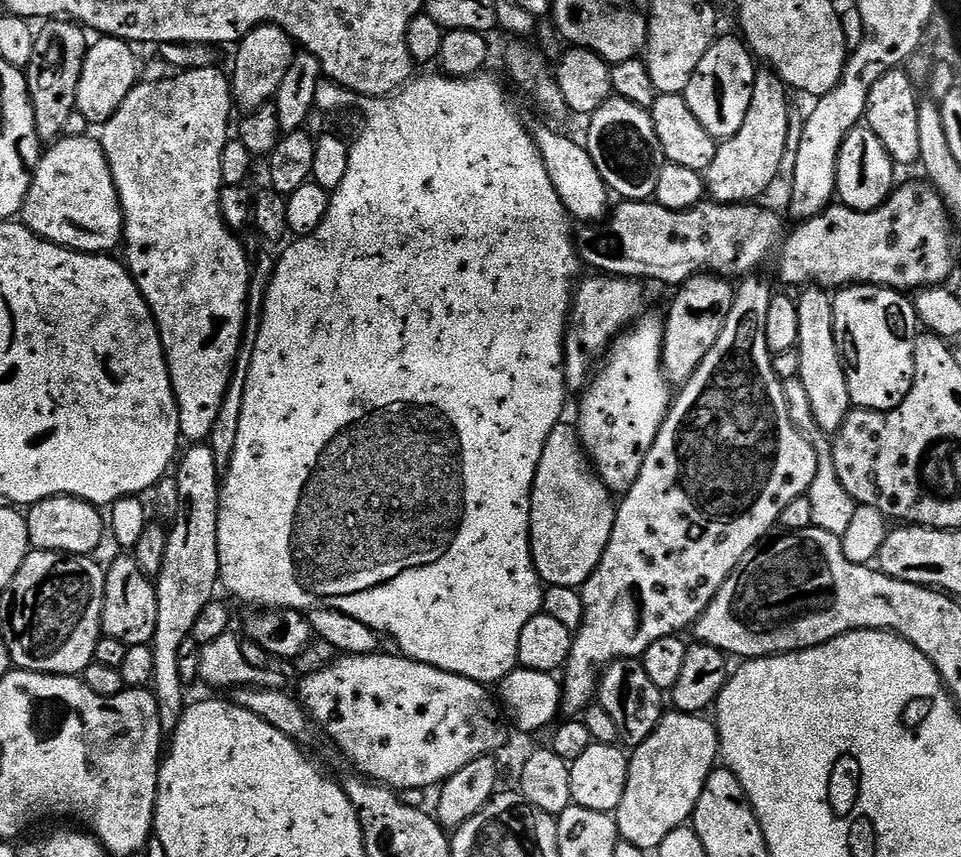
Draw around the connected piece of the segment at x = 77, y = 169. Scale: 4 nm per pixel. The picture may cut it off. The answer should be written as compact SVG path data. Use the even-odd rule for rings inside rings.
M91 135L83 136L64 136L55 141L51 145L52 148L43 153L38 163L36 163L36 171L32 174L32 185L24 199L24 211L22 213L22 222L29 228L35 236L40 236L44 240L49 240L52 244L58 244L61 248L70 248L74 252L83 252L85 254L108 254L113 250L119 249L124 238L124 211L120 209L120 195L116 189L116 183L112 177L112 171L108 165L108 159L104 153L104 147L101 146L99 139L93 138Z

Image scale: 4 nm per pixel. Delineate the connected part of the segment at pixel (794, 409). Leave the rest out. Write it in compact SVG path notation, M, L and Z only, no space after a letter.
M799 378L783 381L783 386L786 406L794 426L810 442L810 446L814 446L814 452L818 454L819 472L815 476L809 492L811 506L814 507L813 527L841 537L850 526L850 521L854 518L858 505L855 500L850 498L845 487L838 481L838 474L834 467L832 440L820 429L814 418L814 410L810 407L810 398L806 395L806 386L802 386Z

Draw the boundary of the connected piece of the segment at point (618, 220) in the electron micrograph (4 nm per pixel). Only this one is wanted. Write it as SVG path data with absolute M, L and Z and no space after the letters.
M625 200L617 203L603 222L592 222L575 233L577 253L585 265L600 274L627 276L629 280L649 282L661 280L664 284L679 286L692 276L704 273L725 278L743 278L759 273L760 267L772 256L780 244L784 224L776 212L759 208L756 202L746 204L717 204L701 202L685 212L666 210L666 206L646 200Z

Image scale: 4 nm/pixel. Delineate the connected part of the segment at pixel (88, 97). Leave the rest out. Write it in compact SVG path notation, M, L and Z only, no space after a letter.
M109 36L99 37L89 45L76 95L76 109L89 125L102 126L119 110L130 90L136 86L140 77L135 52L135 47L125 40Z

